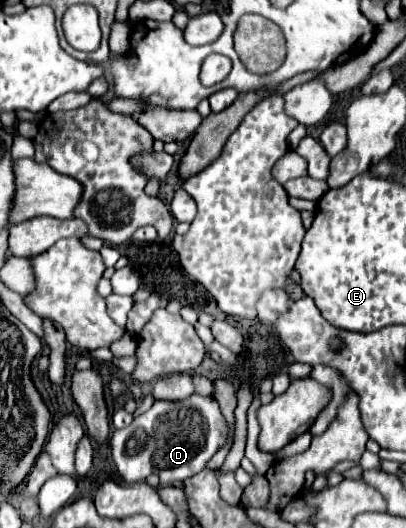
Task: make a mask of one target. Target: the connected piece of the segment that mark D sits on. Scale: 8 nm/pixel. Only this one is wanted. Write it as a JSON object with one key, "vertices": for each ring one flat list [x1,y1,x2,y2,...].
{"vertices":[[191,395,191,399,183,399,179,403,155,401,153,407,149,411,145,411,143,415,135,417,135,421,129,427,117,429,113,433,111,453,113,453,117,473,125,485,143,483,149,475,155,473,155,475,159,475,161,485,177,485,179,487,185,479,197,475,205,467,205,463,223,447,225,441,227,441,227,425,219,411,217,401,201,397,201,395]]}

